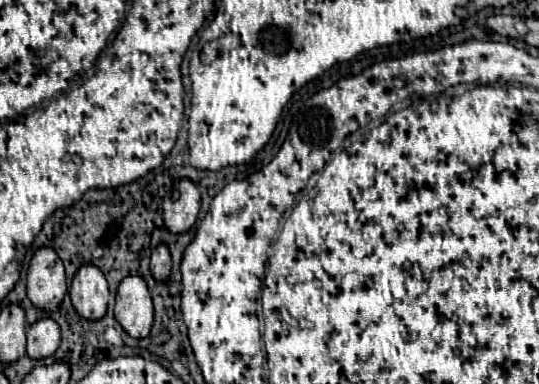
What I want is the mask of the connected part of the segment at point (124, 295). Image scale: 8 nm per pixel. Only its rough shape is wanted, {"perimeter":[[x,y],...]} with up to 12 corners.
{"perimeter":[[142,276],[118,284],[114,314],[132,338],[146,338],[154,322]]}

